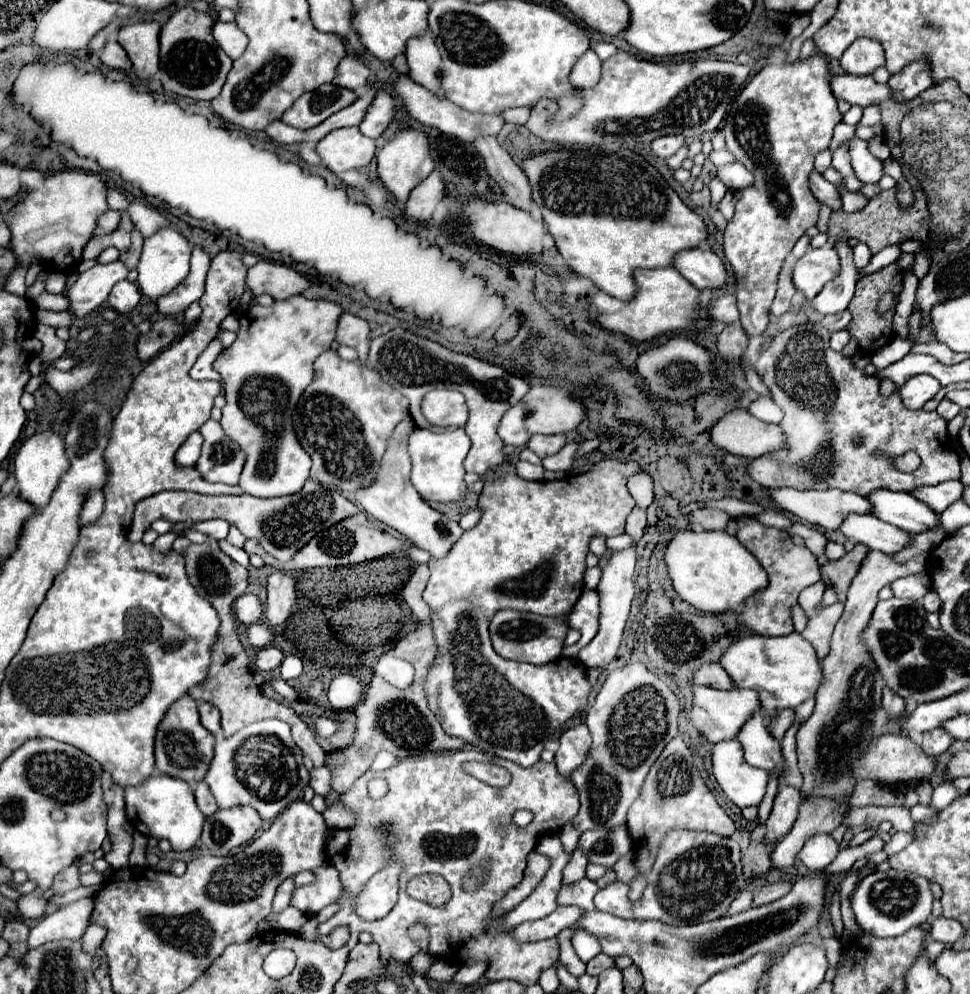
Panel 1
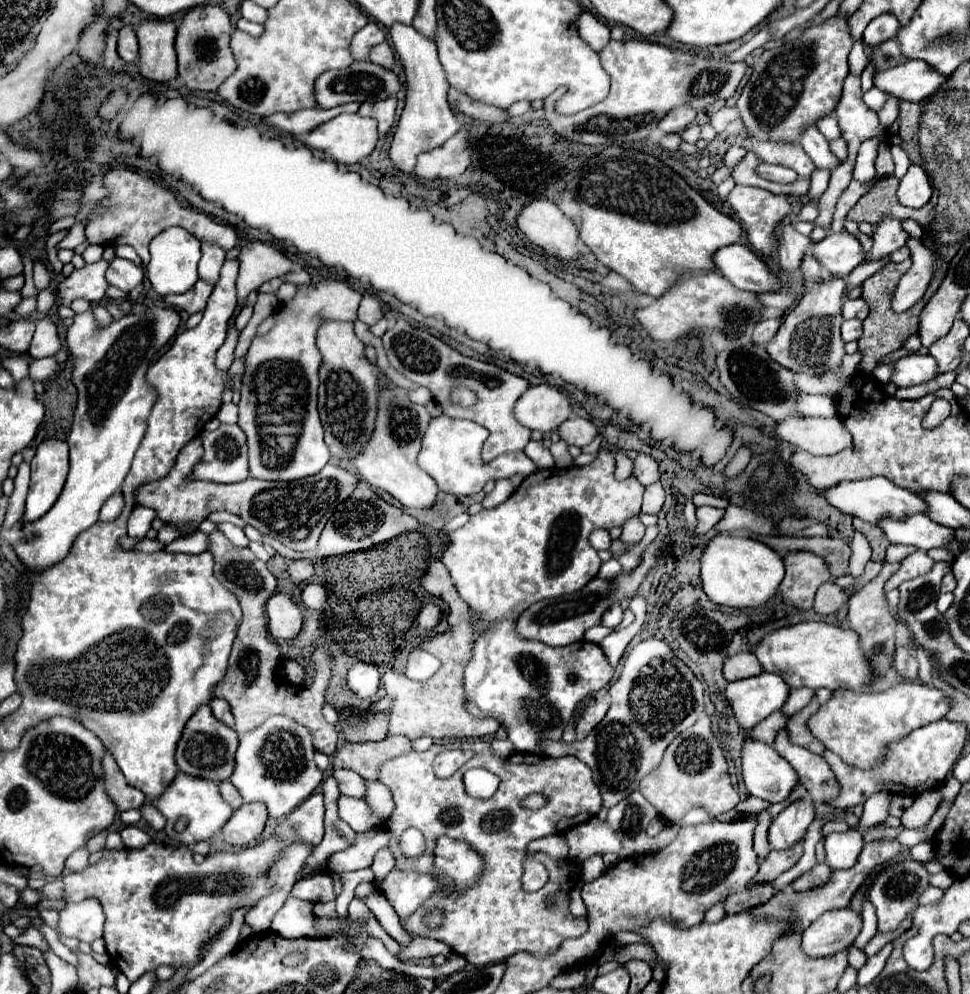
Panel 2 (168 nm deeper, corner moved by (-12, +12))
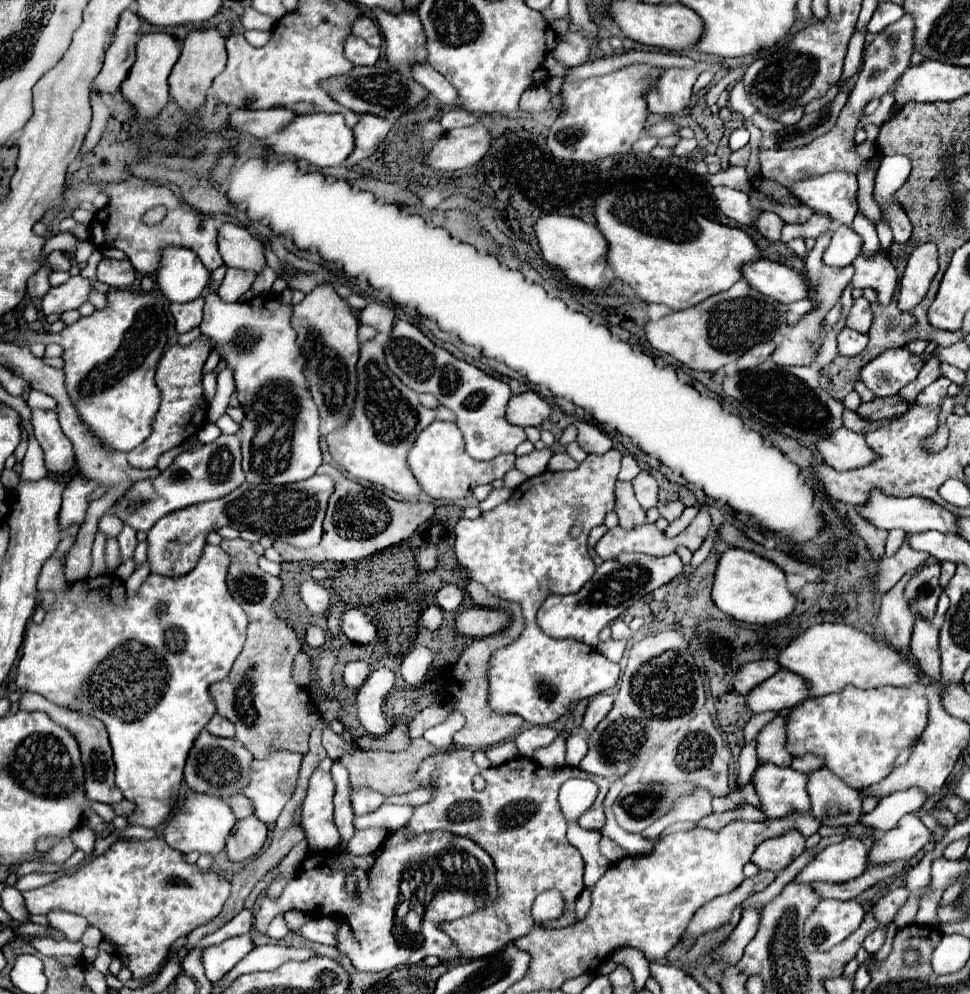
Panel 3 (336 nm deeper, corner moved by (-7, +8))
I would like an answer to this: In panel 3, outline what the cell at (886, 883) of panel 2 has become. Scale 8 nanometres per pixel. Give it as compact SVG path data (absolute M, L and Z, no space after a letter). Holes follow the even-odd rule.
M877 928L877 930L873 930L867 938L865 938L865 942L863 942L863 948L869 952L869 954L875 954L879 948L881 948L881 944L885 942L885 936L887 936L887 928Z

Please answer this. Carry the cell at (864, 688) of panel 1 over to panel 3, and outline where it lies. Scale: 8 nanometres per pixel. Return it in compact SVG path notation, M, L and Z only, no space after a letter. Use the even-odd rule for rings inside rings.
M777 716L759 732L759 762L791 766L793 756L787 752L787 718Z

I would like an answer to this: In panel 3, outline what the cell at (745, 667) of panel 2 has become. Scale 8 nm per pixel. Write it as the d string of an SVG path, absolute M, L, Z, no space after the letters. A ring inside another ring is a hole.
M757 660L757 662L749 662L745 666L741 666L737 670L737 674L733 676L733 688L739 694L747 694L751 688L755 688L759 682L767 680L769 676L773 676L775 672L779 672L779 666L775 660Z

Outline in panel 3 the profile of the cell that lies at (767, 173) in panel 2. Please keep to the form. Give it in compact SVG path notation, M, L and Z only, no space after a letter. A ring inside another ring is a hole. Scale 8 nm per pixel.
M845 170L827 172L807 180L795 180L791 182L789 190L803 204L829 214L839 224L851 226L857 214L857 178Z

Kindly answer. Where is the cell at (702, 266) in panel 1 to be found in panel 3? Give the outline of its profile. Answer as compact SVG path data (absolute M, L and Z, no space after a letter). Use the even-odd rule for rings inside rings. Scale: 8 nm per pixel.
M753 260L747 262L741 268L743 278L749 282L749 286L765 296L771 296L779 302L795 302L801 298L807 298L807 286L803 282L803 278L777 262L769 262L769 260Z

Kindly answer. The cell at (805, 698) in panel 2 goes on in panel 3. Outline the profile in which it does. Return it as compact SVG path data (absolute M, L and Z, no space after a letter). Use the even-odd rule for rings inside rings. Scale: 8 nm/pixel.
M767 712L767 714L751 716L751 720L745 726L745 738L755 738L763 730L763 726L767 726L775 716L777 716L777 712Z

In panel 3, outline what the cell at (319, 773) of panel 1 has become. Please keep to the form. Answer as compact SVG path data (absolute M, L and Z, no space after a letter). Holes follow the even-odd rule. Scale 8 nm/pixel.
M351 786L351 806L355 810L355 814L367 814L375 808L379 808L383 804L383 794L365 788L365 786Z

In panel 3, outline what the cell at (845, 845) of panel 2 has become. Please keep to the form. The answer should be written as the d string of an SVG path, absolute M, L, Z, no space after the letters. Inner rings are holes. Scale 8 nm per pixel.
M845 838L837 844L829 844L817 858L801 870L797 876L805 884L813 880L823 882L847 882L863 874L867 864L867 846L857 838Z

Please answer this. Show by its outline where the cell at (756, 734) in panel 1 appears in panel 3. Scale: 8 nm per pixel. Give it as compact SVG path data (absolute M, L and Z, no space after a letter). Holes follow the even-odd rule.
M827 768L807 774L807 794L811 798L811 812L825 826L853 824L861 816L859 792Z

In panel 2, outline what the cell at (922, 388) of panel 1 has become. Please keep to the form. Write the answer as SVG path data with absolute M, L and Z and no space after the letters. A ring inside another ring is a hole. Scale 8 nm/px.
M910 352L902 358L898 358L896 362L892 362L892 366L894 366L896 374L892 374L890 382L898 388L924 384L938 374L936 372L936 360L930 354Z

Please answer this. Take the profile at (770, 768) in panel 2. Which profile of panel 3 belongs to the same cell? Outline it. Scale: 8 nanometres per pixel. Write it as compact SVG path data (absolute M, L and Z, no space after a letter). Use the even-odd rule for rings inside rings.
M765 762L757 766L751 782L761 800L761 810L767 818L781 818L783 814L811 808L803 772Z

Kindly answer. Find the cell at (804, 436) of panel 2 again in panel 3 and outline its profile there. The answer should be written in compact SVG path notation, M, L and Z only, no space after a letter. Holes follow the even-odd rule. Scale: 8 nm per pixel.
M845 426L813 442L823 462L835 470L853 470L875 460L875 452L865 444L865 436Z

